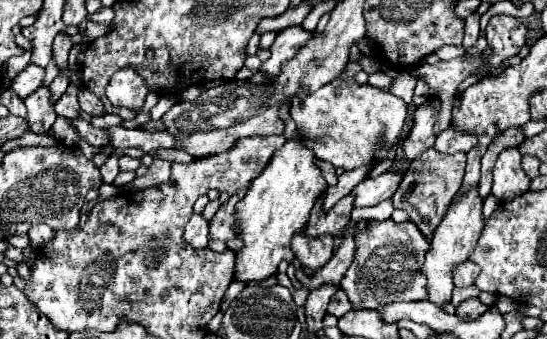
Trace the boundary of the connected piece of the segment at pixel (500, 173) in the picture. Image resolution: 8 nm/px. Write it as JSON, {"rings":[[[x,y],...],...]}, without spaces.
{"rings":[[[506,148],[494,164],[492,194],[502,202],[516,198],[530,188],[530,178],[526,178],[524,170],[520,168],[520,158],[518,148]]]}

